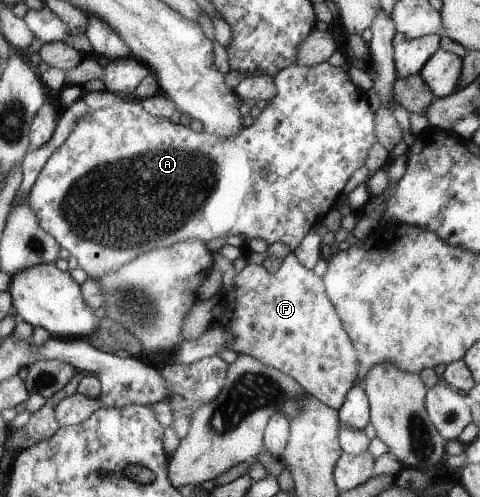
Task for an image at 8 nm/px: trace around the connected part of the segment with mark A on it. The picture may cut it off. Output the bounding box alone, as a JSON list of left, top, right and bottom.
[29,61,375,279]

